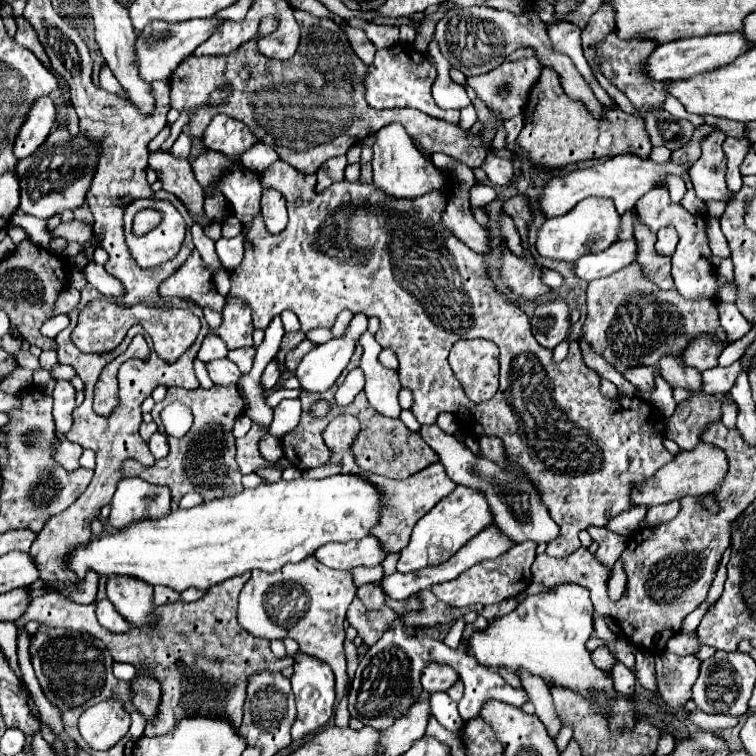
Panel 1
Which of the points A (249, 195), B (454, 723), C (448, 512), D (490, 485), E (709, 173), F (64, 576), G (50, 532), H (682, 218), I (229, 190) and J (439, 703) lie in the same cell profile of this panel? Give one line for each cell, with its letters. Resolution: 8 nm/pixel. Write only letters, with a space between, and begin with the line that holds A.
A I
B J
C
D
E
F G
H

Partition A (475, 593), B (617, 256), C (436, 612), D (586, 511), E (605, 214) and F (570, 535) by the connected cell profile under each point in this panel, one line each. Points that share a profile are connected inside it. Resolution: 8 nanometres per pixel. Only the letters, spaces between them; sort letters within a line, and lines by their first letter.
A
B
C
D F
E

